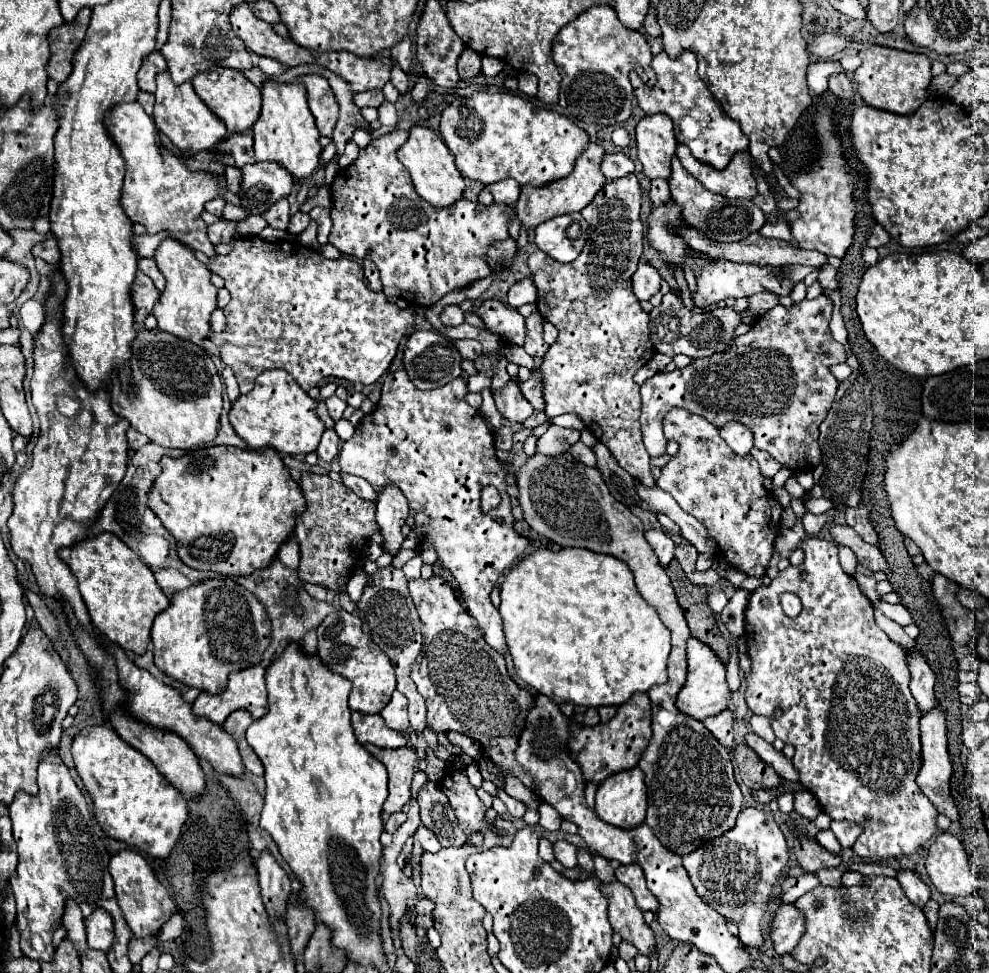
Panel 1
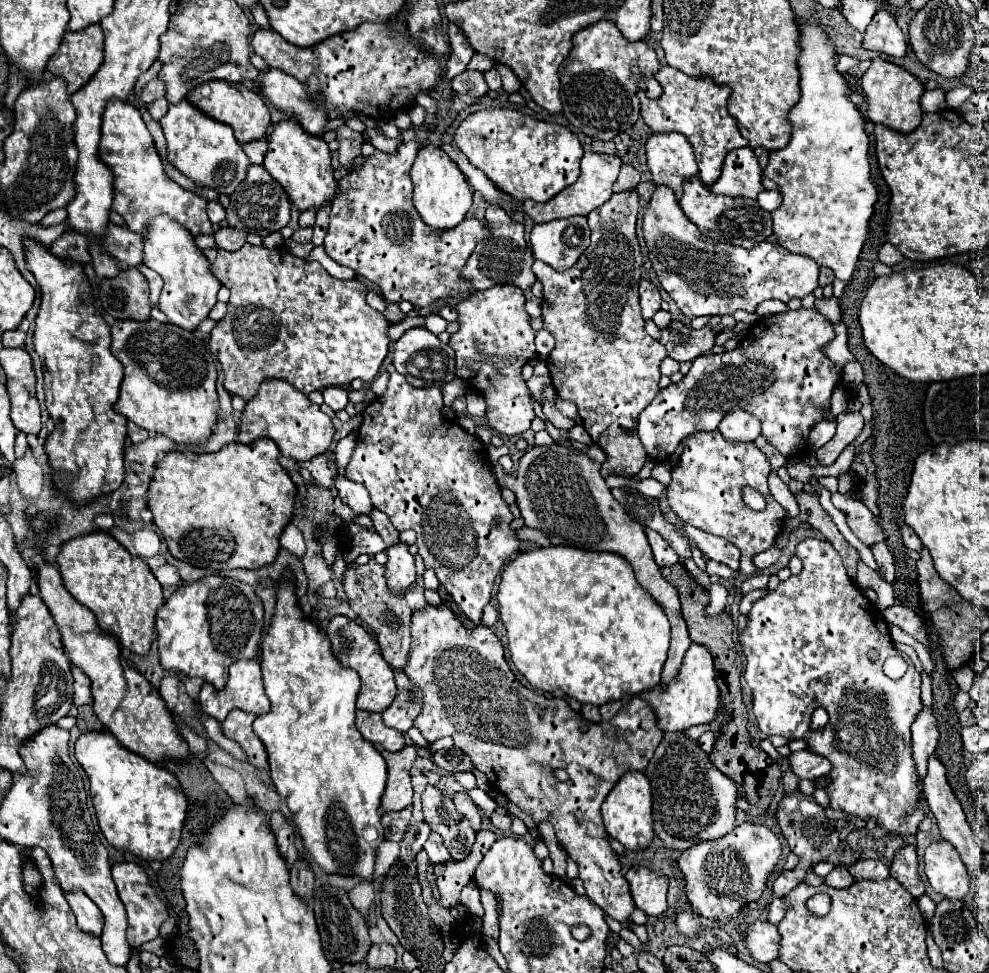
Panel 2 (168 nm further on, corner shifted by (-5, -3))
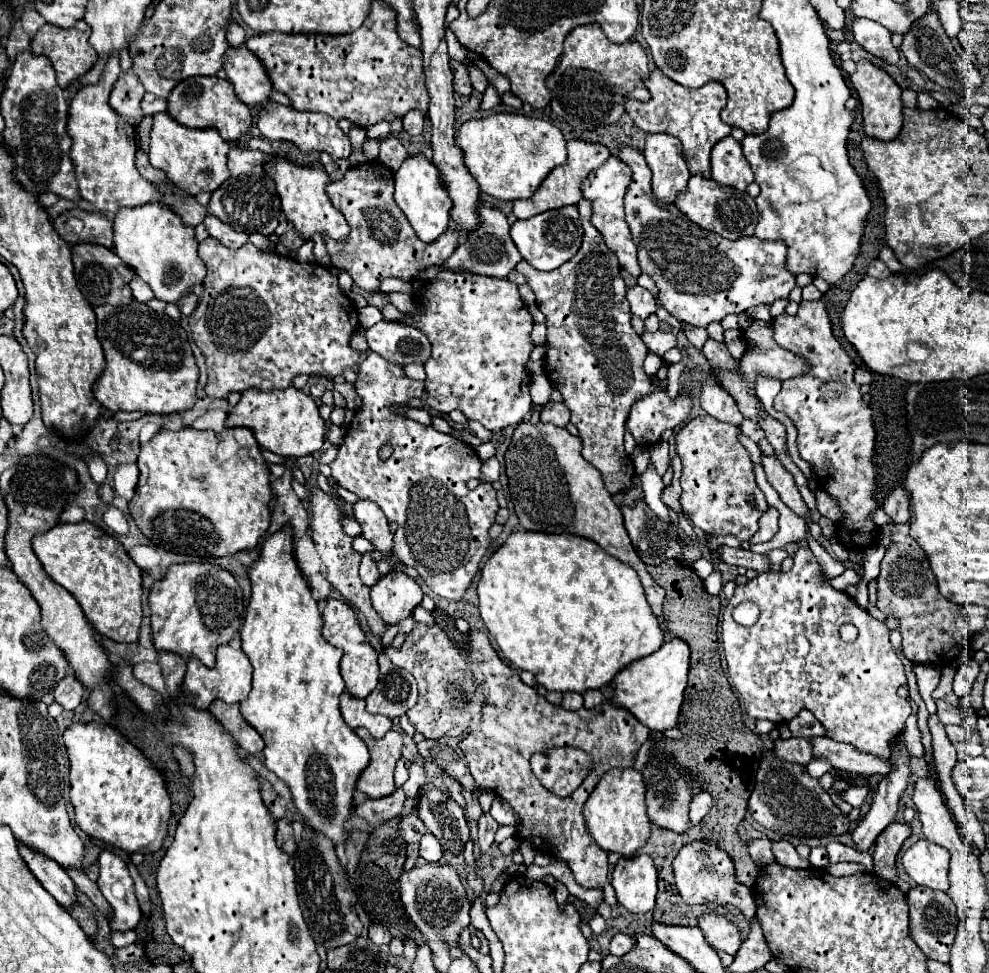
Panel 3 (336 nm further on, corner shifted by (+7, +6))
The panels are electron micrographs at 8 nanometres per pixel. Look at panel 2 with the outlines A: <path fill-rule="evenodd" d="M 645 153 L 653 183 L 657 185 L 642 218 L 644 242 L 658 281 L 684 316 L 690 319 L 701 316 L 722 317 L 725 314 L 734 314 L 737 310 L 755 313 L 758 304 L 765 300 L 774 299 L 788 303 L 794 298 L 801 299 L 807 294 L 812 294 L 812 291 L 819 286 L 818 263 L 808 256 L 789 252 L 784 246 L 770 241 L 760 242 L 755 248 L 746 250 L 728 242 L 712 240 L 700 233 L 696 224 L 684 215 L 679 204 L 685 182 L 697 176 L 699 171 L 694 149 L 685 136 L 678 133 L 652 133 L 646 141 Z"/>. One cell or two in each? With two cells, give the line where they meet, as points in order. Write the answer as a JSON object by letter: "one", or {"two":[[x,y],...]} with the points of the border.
{"A":{"two":[[657,185],[662,184],[668,187],[679,200]]}}

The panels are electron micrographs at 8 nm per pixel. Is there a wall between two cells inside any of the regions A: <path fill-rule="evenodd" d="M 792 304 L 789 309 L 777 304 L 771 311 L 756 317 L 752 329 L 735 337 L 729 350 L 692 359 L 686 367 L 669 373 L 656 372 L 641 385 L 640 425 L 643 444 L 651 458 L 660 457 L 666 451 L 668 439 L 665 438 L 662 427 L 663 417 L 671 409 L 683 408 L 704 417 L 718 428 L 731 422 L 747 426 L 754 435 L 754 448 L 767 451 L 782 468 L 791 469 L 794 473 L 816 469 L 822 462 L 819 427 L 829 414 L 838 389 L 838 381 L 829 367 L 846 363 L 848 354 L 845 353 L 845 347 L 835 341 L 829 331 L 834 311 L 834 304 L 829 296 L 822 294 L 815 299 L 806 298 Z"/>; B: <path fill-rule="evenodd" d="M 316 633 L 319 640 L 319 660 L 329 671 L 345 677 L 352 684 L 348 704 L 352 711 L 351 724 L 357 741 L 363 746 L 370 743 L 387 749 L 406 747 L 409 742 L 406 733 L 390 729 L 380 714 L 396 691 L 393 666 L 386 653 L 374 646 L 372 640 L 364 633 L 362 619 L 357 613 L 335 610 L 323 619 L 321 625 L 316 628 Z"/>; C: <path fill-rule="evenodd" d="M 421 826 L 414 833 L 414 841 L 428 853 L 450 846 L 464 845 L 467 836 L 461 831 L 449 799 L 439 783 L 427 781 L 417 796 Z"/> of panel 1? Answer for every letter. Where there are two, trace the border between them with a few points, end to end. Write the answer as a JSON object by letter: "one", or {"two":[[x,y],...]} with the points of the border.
{"A":"one","B":{"two":[[352,712],[358,710],[365,713],[379,714]]},"C":{"two":[[422,823],[436,836],[442,847]]}}

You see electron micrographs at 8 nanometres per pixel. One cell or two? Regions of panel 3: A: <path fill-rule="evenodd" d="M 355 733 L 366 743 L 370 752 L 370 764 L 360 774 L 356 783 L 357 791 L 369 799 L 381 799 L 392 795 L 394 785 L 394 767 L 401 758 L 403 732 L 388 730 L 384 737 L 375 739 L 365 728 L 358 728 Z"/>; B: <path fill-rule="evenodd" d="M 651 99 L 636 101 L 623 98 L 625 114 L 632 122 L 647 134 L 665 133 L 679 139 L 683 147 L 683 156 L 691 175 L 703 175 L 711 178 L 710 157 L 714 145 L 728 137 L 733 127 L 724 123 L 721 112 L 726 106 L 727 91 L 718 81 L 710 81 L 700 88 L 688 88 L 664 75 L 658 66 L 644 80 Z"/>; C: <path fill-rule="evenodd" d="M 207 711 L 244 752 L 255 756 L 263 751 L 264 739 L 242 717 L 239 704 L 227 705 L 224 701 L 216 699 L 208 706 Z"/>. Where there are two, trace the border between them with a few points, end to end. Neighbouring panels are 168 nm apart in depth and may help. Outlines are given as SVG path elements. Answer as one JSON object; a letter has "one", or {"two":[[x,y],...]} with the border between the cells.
{"A":"one","B":"one","C":"one"}

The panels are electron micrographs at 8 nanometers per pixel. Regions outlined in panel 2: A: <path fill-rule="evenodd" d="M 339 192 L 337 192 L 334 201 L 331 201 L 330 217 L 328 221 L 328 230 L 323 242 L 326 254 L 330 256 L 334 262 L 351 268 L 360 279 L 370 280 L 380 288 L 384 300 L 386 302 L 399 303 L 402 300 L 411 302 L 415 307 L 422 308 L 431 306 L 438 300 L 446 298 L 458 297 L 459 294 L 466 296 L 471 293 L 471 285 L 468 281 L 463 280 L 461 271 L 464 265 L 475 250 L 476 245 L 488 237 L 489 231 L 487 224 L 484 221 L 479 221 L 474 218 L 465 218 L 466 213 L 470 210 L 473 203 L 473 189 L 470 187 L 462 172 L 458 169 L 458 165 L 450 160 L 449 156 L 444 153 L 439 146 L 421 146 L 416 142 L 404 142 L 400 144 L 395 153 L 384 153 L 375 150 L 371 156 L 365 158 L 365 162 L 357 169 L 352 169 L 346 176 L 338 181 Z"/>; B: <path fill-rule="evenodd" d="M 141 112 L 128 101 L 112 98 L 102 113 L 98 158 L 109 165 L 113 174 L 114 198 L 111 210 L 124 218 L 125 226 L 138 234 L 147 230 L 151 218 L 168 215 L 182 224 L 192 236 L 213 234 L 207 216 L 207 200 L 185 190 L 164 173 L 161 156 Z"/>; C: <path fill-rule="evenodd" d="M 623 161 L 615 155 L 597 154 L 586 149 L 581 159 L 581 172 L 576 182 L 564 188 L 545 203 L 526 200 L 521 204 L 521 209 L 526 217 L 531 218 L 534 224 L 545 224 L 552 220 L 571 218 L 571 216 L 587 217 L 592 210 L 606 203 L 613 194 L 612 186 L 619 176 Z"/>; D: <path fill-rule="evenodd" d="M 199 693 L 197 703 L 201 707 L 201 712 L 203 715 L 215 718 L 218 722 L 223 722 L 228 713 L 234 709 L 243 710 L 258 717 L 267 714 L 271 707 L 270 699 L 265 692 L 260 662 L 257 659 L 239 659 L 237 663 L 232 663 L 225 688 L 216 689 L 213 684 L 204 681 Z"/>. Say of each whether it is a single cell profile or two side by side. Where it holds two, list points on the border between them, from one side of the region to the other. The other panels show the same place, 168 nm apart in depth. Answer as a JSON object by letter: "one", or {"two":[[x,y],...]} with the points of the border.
{"A":{"two":[[421,146],[409,172],[411,201],[419,217],[437,230],[454,227],[465,219]]},"B":"one","C":"one","D":"one"}

